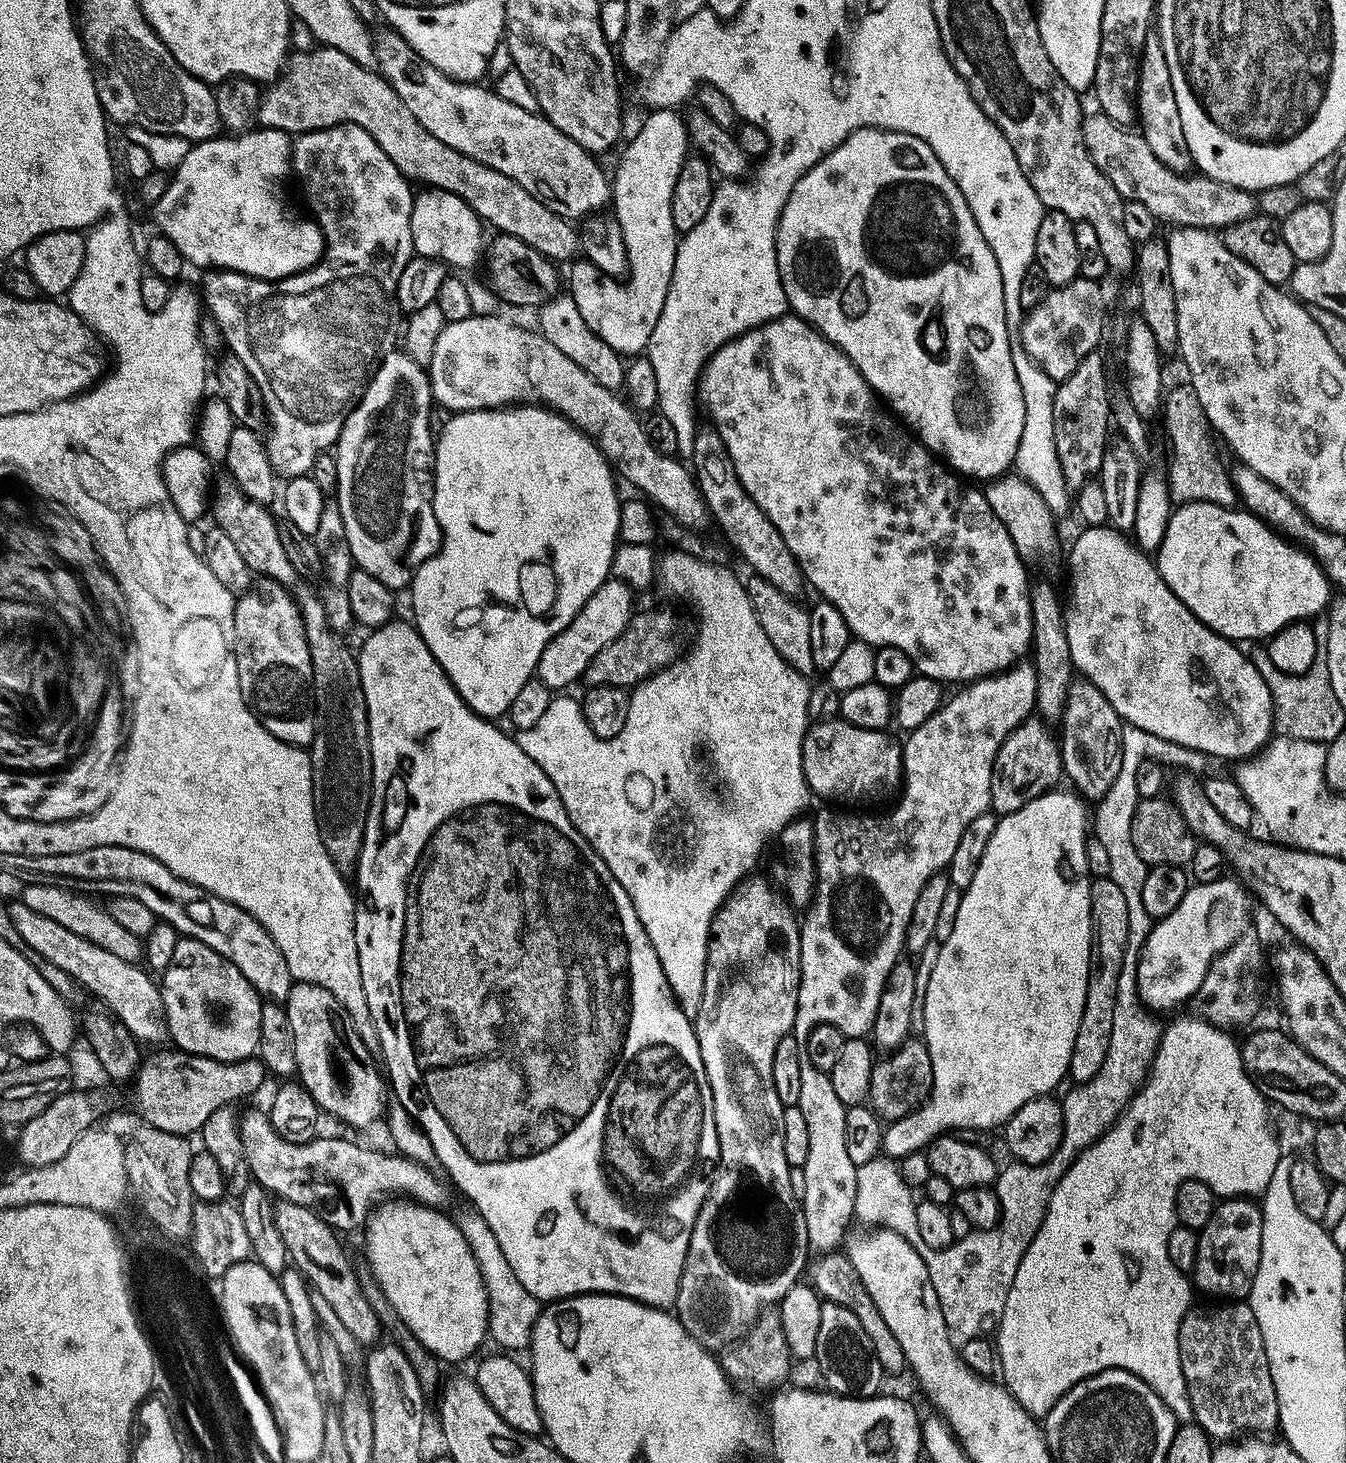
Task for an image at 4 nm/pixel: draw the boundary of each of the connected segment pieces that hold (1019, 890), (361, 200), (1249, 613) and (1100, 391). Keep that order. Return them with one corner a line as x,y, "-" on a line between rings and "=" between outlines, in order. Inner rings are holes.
1060,791
1043,792
1038,798
1026,802
1022,810
1014,810
1008,816
999,817
997,828
986,845
981,861
978,862
973,881
962,892
958,914
954,918
954,930
951,931
950,938
937,947
936,961
928,972
928,985
925,988
923,985
922,988
922,1020
924,1016
922,1039
928,1045
933,1062
931,1095
928,1096
926,1103
911,1115
891,1121
883,1129
882,1152
885,1157
899,1158
927,1149
937,1136
960,1130
956,1128
992,1128
995,1124
1003,1125
1019,1108
1026,1106
1026,1102
1039,1096
1049,1095
1053,1091
1052,1087
1063,1076
1069,1075
1068,1063
1074,1050
1074,1038
1078,1034
1078,1026
1082,1022
1088,977
1094,959
1094,933
1090,910
1093,877
1088,871
1086,862
1086,842
1090,835
1089,809
1088,812
1084,809
1085,801
1075,791
=
339,124
333,128
323,128
313,132
302,132
295,137
292,146
292,159
290,161
290,172
298,183
304,187
304,200
308,208
313,212
315,223
320,225
324,235
324,255
320,261
305,272
296,276
287,276
285,280
258,280
254,276
244,276
240,272
225,272
223,270
212,270
207,273
204,280
204,292
202,291
202,304
207,315
216,320
219,332
223,336
223,343
231,355
237,356
250,370
258,390
262,390
264,407
268,412
268,424
270,431
266,436
266,447
268,458
273,468
281,477
291,478
308,474
311,470
311,463
314,456
319,452
327,452
335,445
340,436
342,426
346,418
354,410
354,406
362,398
365,386
376,371
385,351
384,343
388,340
388,331
392,328
392,312
394,313
394,297
398,286
398,274
406,270
406,262
410,262
414,255
412,246
412,202
414,199
413,185
401,174
398,166
386,158
386,150
362,130
362,126
353,124
=
1210,502
1180,504
1179,507
1173,511
1172,517
1168,519
1166,534
1162,538
1159,548
1157,548
1154,553
1154,563
1157,570
1162,574
1166,586
1170,586
1172,593
1174,593
1203,624
1210,630
1217,632
1219,636
1225,636
1227,640
1233,642
1241,642
1240,640
1267,641
1275,632
1282,630
1288,624
1304,622
1312,618
1308,616
1316,616
1320,611
1323,613
1330,604
1330,599
1328,600
1330,581
1324,571
1320,569
1320,563
1312,556
1309,556
1303,548
1293,544
1291,540
1285,540
1279,532
1276,532
1271,526
1265,524
1264,521
1247,510
1223,508
1222,506
1214,506
=
1103,351
1086,354
1078,362
1078,370
1059,381
1054,394
1054,446
1062,466
1064,481
1069,490
1079,490
1089,483
1104,465
1106,449
1110,444
1108,428
1112,414
1110,381
1104,369

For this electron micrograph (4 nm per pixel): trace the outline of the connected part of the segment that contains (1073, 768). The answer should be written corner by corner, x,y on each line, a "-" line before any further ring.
1076,678
1066,694
1063,724
1064,729
1058,732
1063,775
1067,779
1069,776
1076,783
1075,789
1083,797
1099,802
1110,790
1110,786
1114,786
1114,778
1118,778
1118,770
1122,768
1121,718
1114,706
1106,702
1106,694
1102,694
1102,690
1094,686
1094,682

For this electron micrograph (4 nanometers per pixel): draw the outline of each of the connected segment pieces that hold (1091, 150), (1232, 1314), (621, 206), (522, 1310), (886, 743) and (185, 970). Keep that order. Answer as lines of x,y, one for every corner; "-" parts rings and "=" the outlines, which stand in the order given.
1088,114
1084,118
1082,138
1086,142
1086,150
1090,158
1094,158
1094,166
1102,170
1125,201
1144,204
1150,215
1165,220
1168,226
1181,228
1223,230
1230,224
1257,215
1257,197
1248,189
1235,188
1203,174
1184,175
1168,169
1154,156
1139,131
1116,124
1106,115
1095,115
=
1224,1298
1219,1302
1208,1302
1212,1304
1200,1304
1189,1308
1188,1313
1184,1316
1184,1321
1178,1334
1178,1354
1180,1355
1180,1365
1182,1374
1186,1382
1188,1391
1188,1407
1190,1416
1195,1423
1200,1425
1204,1433
1216,1442
1231,1442
1237,1438
1247,1437
1249,1434
1272,1434
1277,1431
1280,1424
1280,1411
1278,1410
1278,1398
1274,1390
1274,1378
1270,1374
1270,1362
1266,1358
1266,1346
1262,1342
1262,1330
1258,1326
1258,1318
1254,1314
1252,1305
1240,1298
=
670,108
649,111
640,133
621,154
616,177
613,175
610,180
610,204
622,226
622,238
626,238
626,279
621,282
604,276
583,258
571,265
572,273
566,276
567,291
574,298
574,306
578,306
578,314
582,314
586,326
624,358
635,357
647,349
674,274
678,233
672,214
672,197
677,195
676,183
679,180
681,183
685,171
684,155
690,152
688,125
685,117
678,113
=
475,1210
467,1211
455,1213
454,1219
458,1230
462,1230
462,1238
466,1238
466,1246
470,1246
470,1254
474,1254
474,1262
478,1262
478,1270
482,1274
482,1282
486,1286
486,1294
488,1295
488,1336
494,1343
501,1344
504,1347
501,1349
516,1354
519,1348
527,1349
531,1345
532,1331
536,1325
536,1320
540,1316
541,1301
536,1300
534,1294
530,1294
530,1290
526,1290
526,1286
522,1286
522,1282
518,1282
514,1269
510,1267
510,1262
506,1262
506,1254
502,1254
502,1246
498,1246
498,1238
494,1238
494,1230
490,1230
490,1226
486,1226
486,1218
482,1218
482,1214
478,1214
=
839,718
813,723
806,731
802,750
809,791
836,802
858,802
890,793
904,778
903,749
886,735
=
177,939
172,967
159,981
168,1034
179,1051
223,1061
244,1060
257,1051
262,997
246,982
242,970
197,940

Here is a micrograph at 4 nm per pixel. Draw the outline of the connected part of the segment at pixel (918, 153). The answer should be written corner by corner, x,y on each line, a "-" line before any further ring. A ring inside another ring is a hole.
859,128
837,148
827,152
816,165
806,170
806,174
802,174
802,178
798,178
794,190
790,190
790,198
786,198
786,206
776,224
776,261
789,309
850,358
877,397
882,398
933,456
961,477
973,476
983,482
991,482
1013,467
1018,442
1022,442
1026,406
1022,406
1022,386
1018,386
1018,374
1014,374
1013,344
1008,341
1002,273
998,271
994,250
986,246
986,238
982,238
982,230
978,230
978,222
974,222
974,214
970,206
966,206
966,198
962,198
962,190
958,190
954,178
946,174
946,166
938,162
934,150
930,150
922,138
885,128

